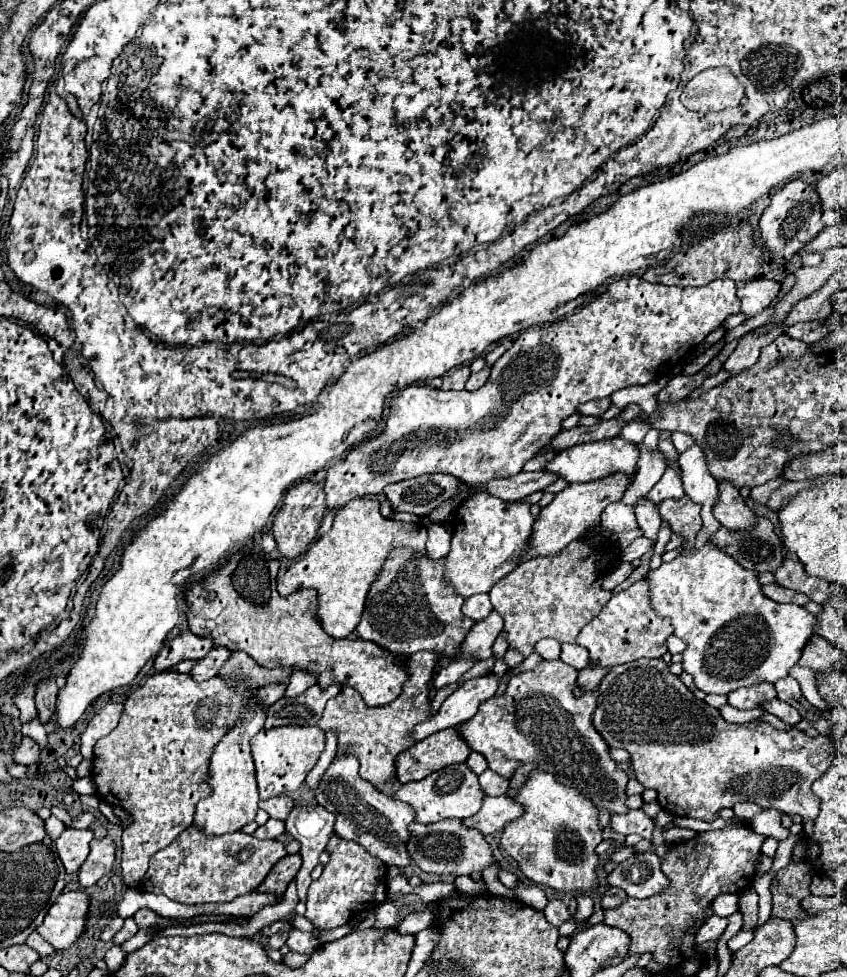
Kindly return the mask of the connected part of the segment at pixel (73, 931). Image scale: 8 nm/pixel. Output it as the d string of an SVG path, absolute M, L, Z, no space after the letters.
M85 891L61 893L47 911L43 923L37 927L37 933L55 949L67 949L83 935L87 909L89 897Z

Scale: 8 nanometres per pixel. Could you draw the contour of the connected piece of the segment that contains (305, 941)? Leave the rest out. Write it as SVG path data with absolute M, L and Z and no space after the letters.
M291 931L287 945L295 953L313 953L319 947L319 941L313 933L303 933L303 931Z

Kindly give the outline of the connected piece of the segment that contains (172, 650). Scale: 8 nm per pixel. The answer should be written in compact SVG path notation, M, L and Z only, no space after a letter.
M191 631L175 637L173 641L165 643L163 649L157 653L157 659L155 659L155 667L157 669L167 669L183 659L201 659L207 655L207 651L213 649L213 643L209 639L209 635L195 635Z

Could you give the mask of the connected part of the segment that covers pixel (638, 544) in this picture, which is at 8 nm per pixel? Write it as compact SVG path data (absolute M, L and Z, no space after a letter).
M636 538L627 548L622 550L621 560L624 562L631 562L633 559L641 559L641 557L648 551L653 550L655 544L645 538Z

